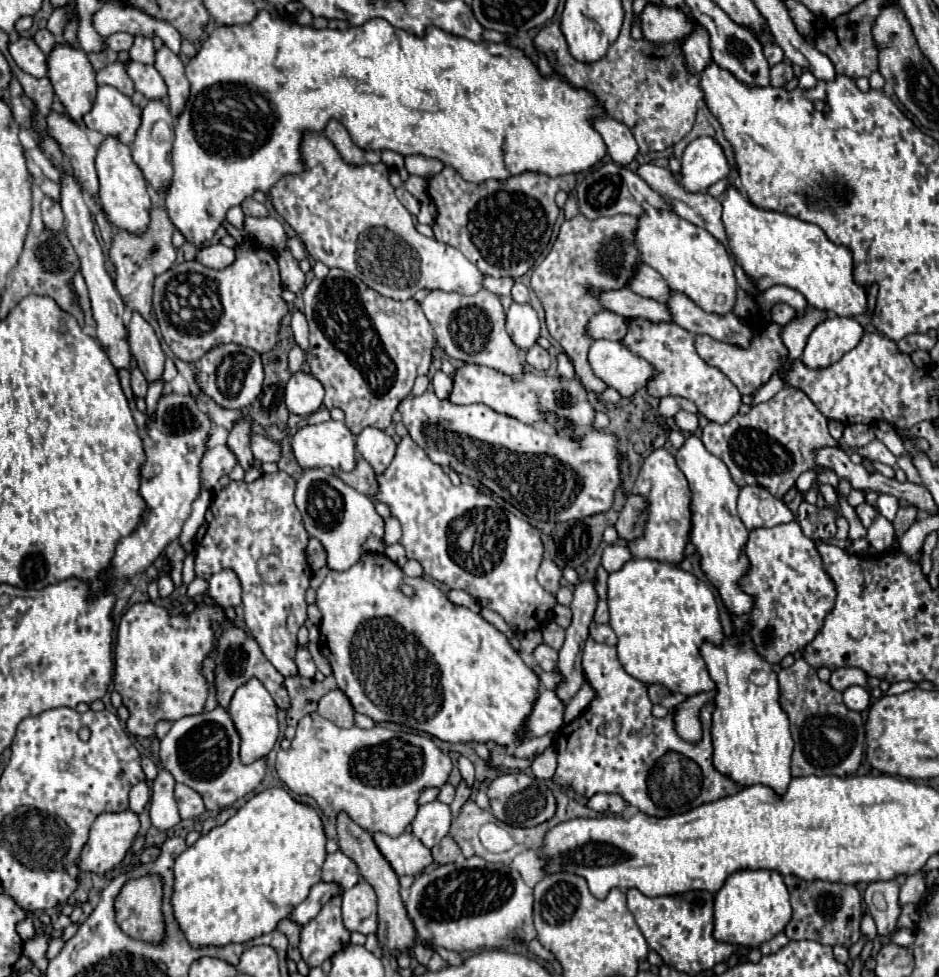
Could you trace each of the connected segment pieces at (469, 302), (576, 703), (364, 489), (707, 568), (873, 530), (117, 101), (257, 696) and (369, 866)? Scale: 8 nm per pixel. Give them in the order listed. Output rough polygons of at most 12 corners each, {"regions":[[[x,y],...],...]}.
{"regions":[[[434,289],[422,311],[438,347],[522,377],[498,295]],[[590,683],[580,687],[578,695],[570,699],[564,713],[566,723],[592,703],[594,689]],[[364,459],[354,471],[334,471],[346,485],[374,497],[376,475]],[[702,439],[674,451],[692,491],[690,541],[728,611],[752,597],[740,487]],[[876,515],[866,533],[868,543],[886,553],[894,542],[894,528]],[[98,87],[84,125],[132,143],[140,105],[116,87]],[[258,679],[234,693],[228,713],[240,761],[266,757],[278,709]],[[340,813],[338,845],[378,897],[378,939],[398,955],[414,925],[398,875],[368,831]]]}

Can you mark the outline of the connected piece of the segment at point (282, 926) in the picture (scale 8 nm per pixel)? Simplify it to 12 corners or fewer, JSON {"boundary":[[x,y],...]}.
{"boundary":[[290,917],[278,923],[288,937],[288,957],[300,961],[300,925]]}

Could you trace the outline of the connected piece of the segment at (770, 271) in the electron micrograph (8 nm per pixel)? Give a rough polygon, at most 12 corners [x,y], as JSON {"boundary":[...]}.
{"boundary":[[728,187],[730,249],[760,291],[866,315],[848,247]]}

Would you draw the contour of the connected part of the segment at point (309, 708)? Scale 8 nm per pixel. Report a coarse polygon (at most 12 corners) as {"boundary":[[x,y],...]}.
{"boundary":[[328,675],[324,681],[302,679],[284,681],[290,695],[288,725],[318,709],[318,699],[336,689]]}

